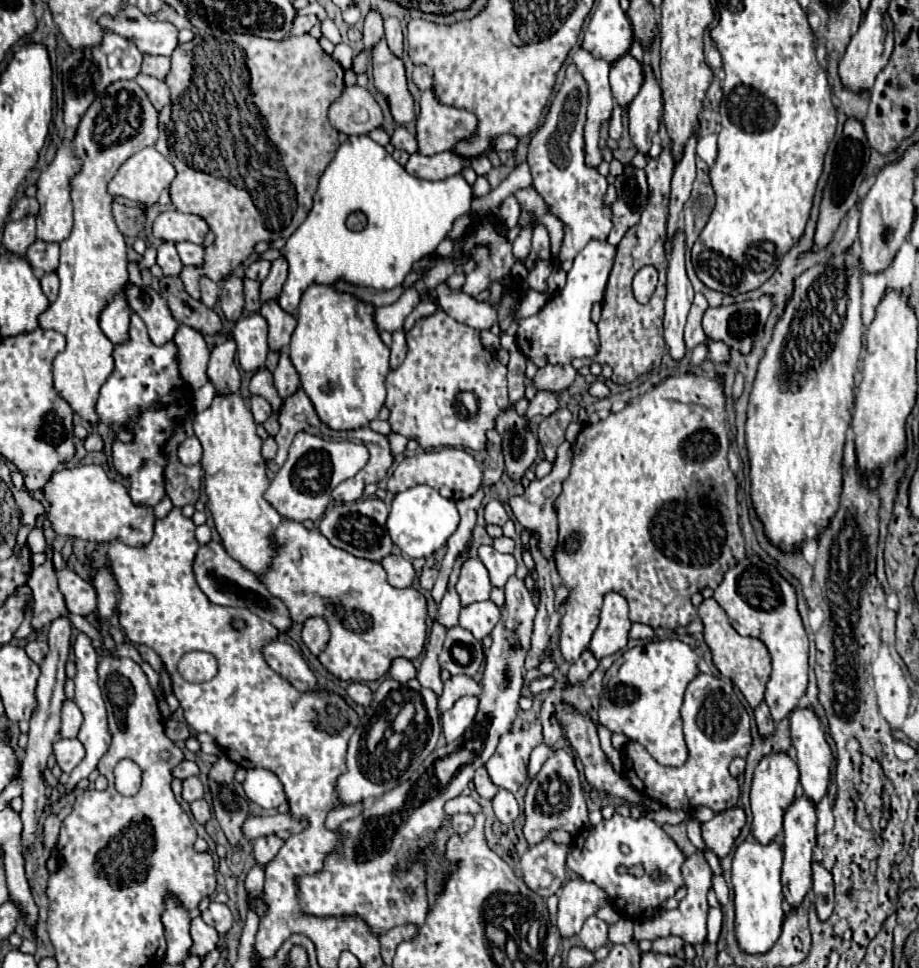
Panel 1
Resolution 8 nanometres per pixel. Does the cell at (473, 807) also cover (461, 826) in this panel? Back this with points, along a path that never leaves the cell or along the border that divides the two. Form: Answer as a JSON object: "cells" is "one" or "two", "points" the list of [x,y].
{"cells":"two","points":[[449,819],[456,814],[469,814],[475,817]]}

